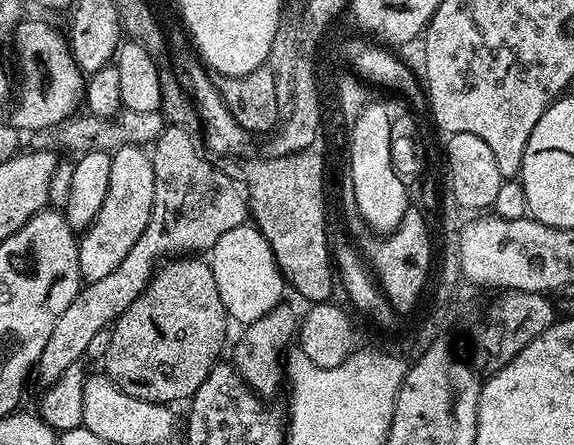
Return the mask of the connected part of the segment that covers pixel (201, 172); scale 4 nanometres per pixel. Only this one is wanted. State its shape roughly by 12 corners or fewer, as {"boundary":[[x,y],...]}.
{"boundary":[[169,124],[142,239],[58,315],[47,387],[142,295],[162,259],[249,220],[243,182]]}

